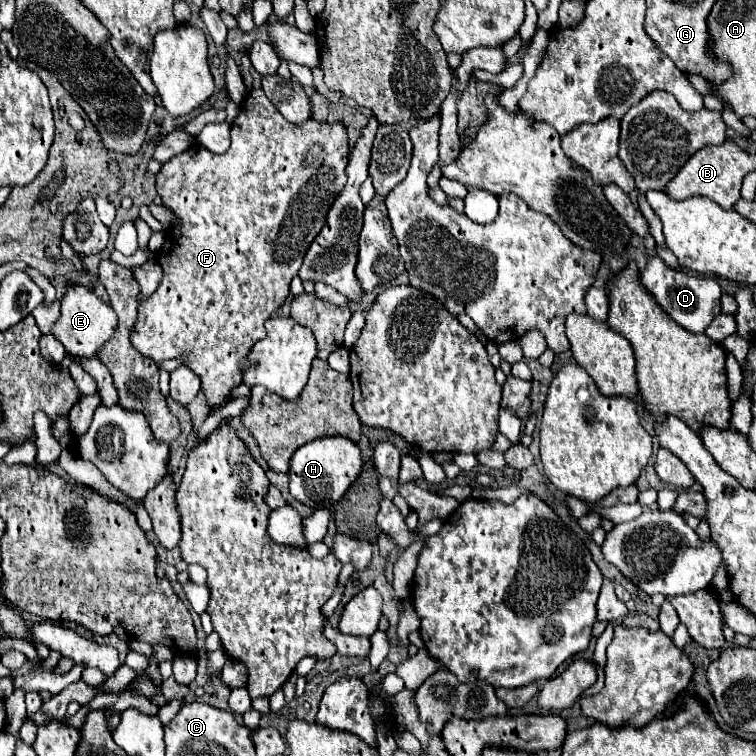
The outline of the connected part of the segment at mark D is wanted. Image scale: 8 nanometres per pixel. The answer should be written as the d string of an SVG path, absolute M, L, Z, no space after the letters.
M656 254L648 260L646 270L640 274L640 284L650 292L656 304L674 320L678 326L692 334L702 334L706 326L720 314L720 284L714 278L700 278L666 266Z

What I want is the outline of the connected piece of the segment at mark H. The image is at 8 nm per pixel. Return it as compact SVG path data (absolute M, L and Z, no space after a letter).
M330 436L330 438L312 440L300 446L290 460L290 472L288 472L290 494L298 502L310 508L330 508L330 504L342 498L342 494L350 488L354 478L358 478L360 470L362 470L360 448L348 438Z

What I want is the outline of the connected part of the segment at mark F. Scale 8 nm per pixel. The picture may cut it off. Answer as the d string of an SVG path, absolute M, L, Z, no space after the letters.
M258 88L258 90L250 90L240 106L240 114L232 124L232 146L228 148L228 152L212 154L210 150L204 150L204 148L200 150L200 144L194 144L186 152L182 152L182 154L170 158L166 164L162 164L162 170L156 174L156 190L162 196L164 206L170 208L172 214L180 220L180 226L172 226L166 230L164 246L154 254L154 260L162 266L162 280L160 280L160 286L156 288L156 292L150 294L148 298L142 298L142 302L138 304L138 318L136 318L132 334L130 334L130 344L140 354L152 358L154 362L160 362L166 358L182 358L184 366L194 370L194 374L200 378L202 392L206 396L206 404L208 404L210 412L224 406L230 400L232 390L242 384L242 372L246 370L248 354L250 354L252 346L266 336L264 322L286 300L286 296L290 292L290 280L292 280L292 276L298 274L308 246L312 244L314 236L318 236L318 230L322 230L326 214L330 210L330 202L334 202L334 198L342 192L342 186L346 184L346 174L344 174L346 164L348 164L348 138L346 138L346 130L342 130L342 126L338 126L338 124L328 126L314 118L310 118L310 122L304 122L304 124L290 124L272 106L272 102L266 98L264 90Z

